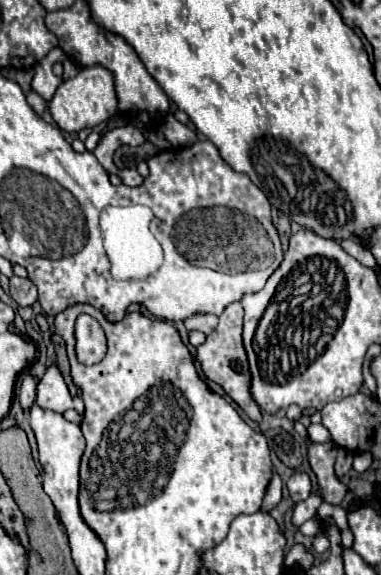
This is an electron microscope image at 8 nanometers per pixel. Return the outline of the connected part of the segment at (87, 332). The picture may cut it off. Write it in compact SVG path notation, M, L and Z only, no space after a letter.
M79 315L75 323L75 339L77 339L77 359L83 365L99 363L105 357L107 341L101 325L89 317Z

